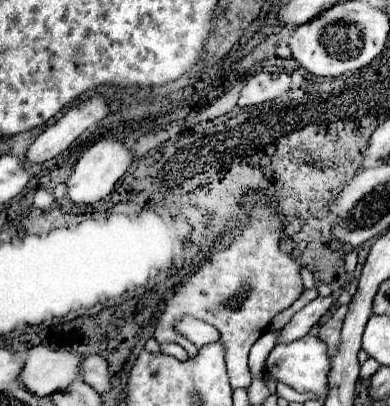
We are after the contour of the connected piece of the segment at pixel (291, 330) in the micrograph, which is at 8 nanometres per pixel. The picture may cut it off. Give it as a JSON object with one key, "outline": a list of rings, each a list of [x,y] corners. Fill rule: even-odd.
{"outline":[[[318,297],[316,301],[308,303],[302,311],[298,311],[290,323],[280,331],[278,341],[276,343],[292,343],[300,337],[304,337],[318,321],[320,317],[330,309],[332,305],[332,297]]]}

